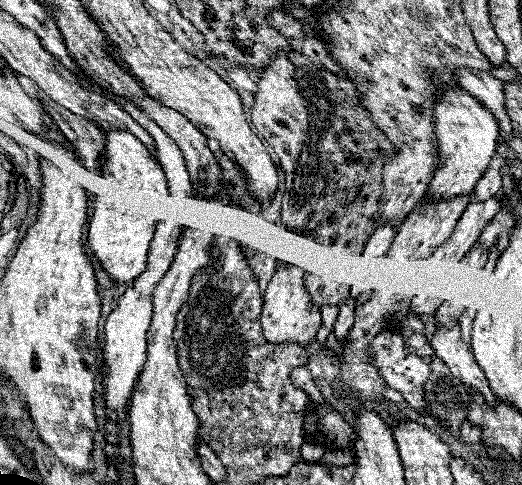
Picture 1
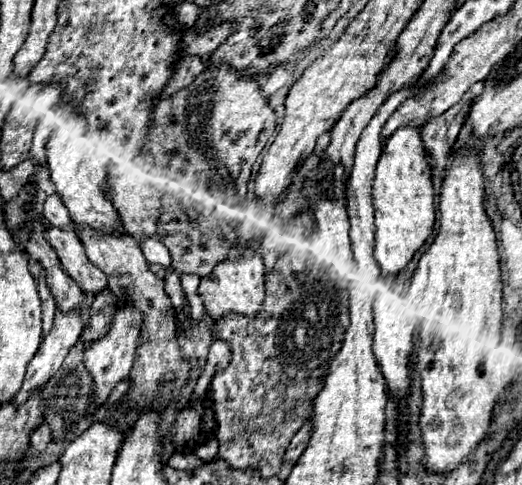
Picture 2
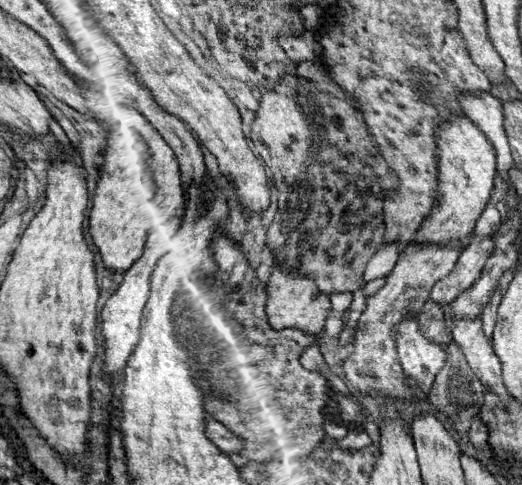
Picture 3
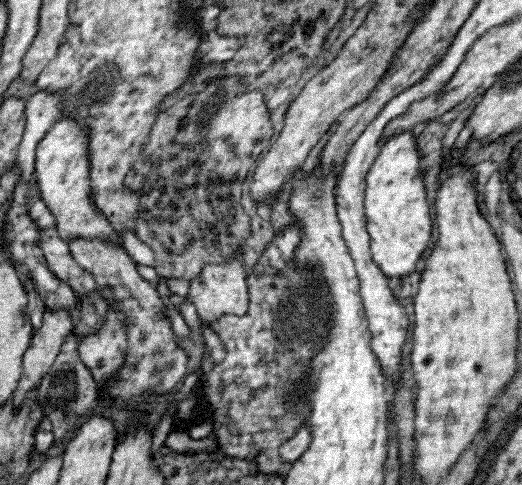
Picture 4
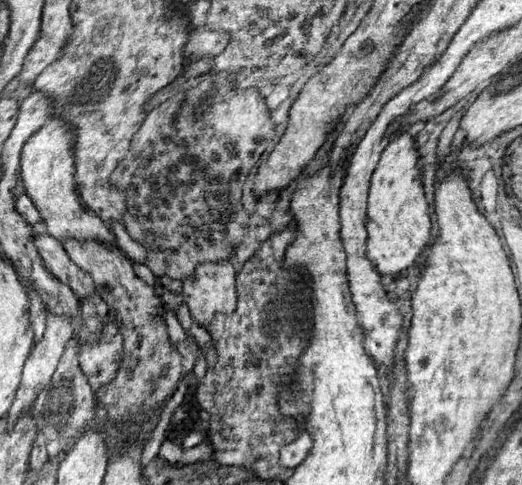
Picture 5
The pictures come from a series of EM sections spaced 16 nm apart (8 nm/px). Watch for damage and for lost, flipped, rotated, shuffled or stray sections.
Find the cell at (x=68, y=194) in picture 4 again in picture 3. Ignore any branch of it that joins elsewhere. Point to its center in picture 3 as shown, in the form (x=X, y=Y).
(x=466, y=158)

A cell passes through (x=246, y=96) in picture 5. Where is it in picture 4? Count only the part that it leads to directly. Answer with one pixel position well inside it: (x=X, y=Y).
(x=189, y=178)

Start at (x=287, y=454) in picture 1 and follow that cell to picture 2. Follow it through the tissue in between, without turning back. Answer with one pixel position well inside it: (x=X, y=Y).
(x=261, y=401)

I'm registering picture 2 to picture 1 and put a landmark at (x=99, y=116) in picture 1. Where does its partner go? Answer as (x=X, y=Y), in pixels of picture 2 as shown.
(x=421, y=115)

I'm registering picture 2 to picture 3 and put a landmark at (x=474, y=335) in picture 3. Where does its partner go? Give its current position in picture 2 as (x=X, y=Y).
(x=58, y=333)

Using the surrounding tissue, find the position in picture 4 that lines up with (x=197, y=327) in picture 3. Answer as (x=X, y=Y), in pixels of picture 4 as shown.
(x=312, y=327)

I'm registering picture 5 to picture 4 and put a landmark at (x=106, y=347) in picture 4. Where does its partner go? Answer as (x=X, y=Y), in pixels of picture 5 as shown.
(x=105, y=354)

